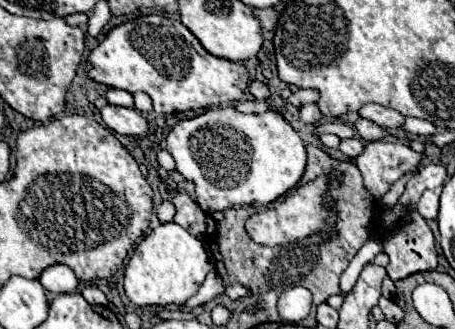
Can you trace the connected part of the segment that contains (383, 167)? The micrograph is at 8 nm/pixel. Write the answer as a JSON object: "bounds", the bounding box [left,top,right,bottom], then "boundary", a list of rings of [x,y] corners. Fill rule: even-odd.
{"bounds":[357,141,423,197],"boundary":[[[371,141],[365,151],[357,157],[357,167],[363,175],[365,187],[373,197],[381,197],[389,187],[419,167],[423,155],[413,151],[409,145],[391,141]]]}

